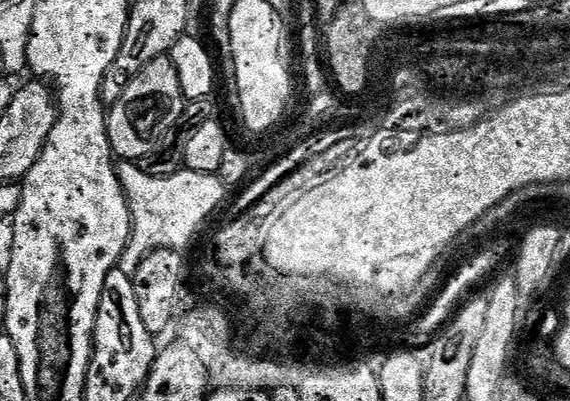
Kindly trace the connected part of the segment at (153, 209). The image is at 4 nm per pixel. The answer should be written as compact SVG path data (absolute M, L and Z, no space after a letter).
M133 161L120 162L117 168L130 215L129 243L117 269L128 275L133 275L139 261L155 248L184 250L203 221L224 201L227 192L218 174L195 173L186 167L169 175L153 175Z

